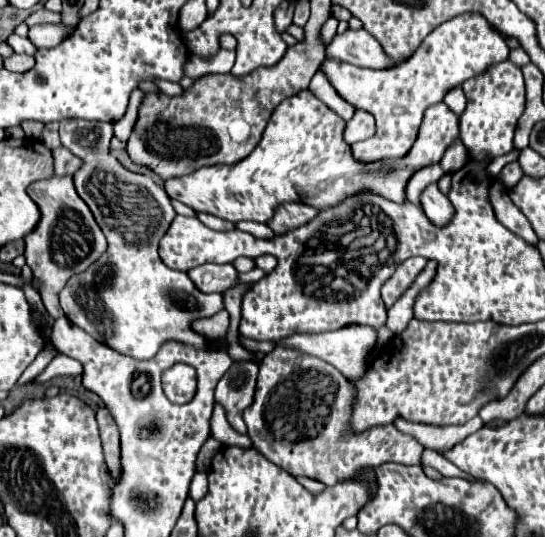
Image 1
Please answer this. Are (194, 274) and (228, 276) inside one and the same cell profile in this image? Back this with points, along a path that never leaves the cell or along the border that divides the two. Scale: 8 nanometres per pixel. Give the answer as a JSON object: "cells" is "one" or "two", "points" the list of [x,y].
{"cells":"one","points":[[210,268]]}

